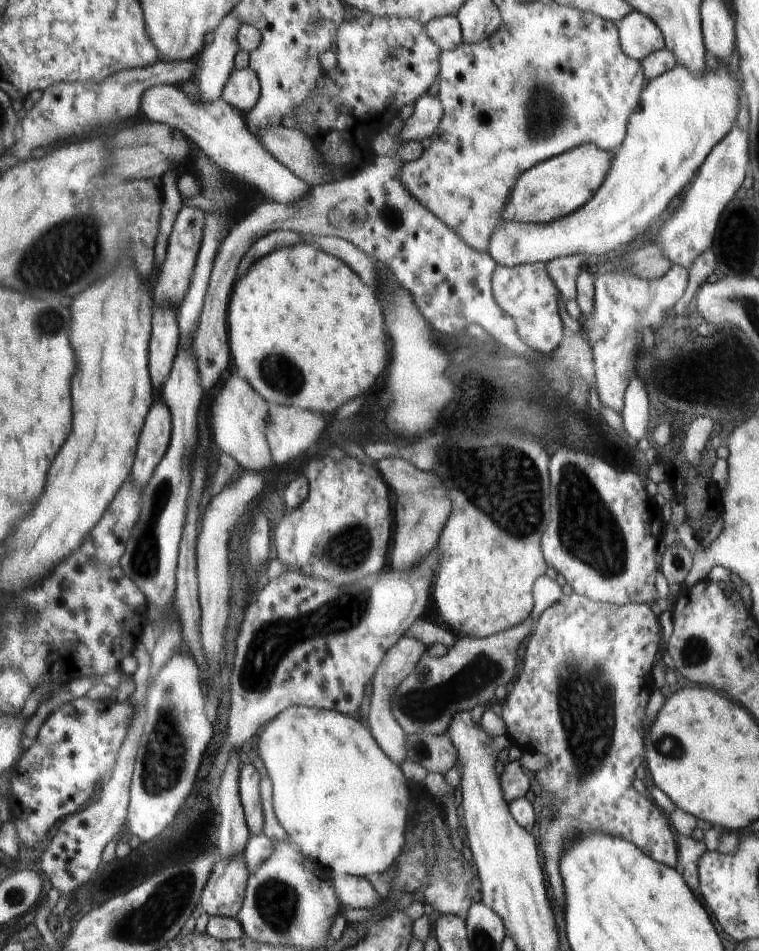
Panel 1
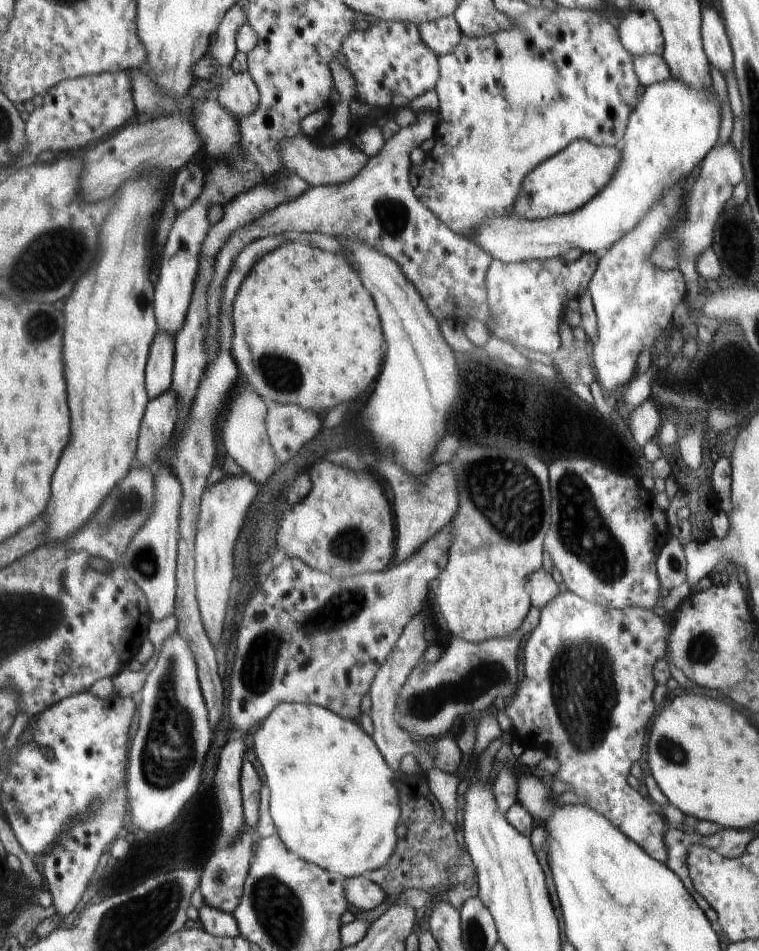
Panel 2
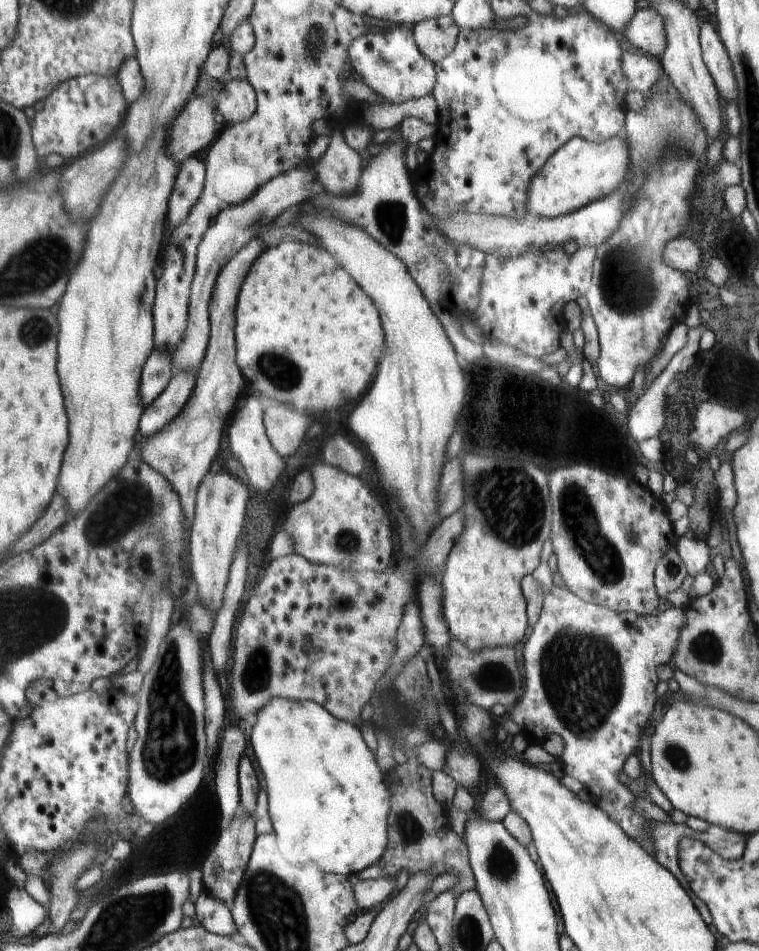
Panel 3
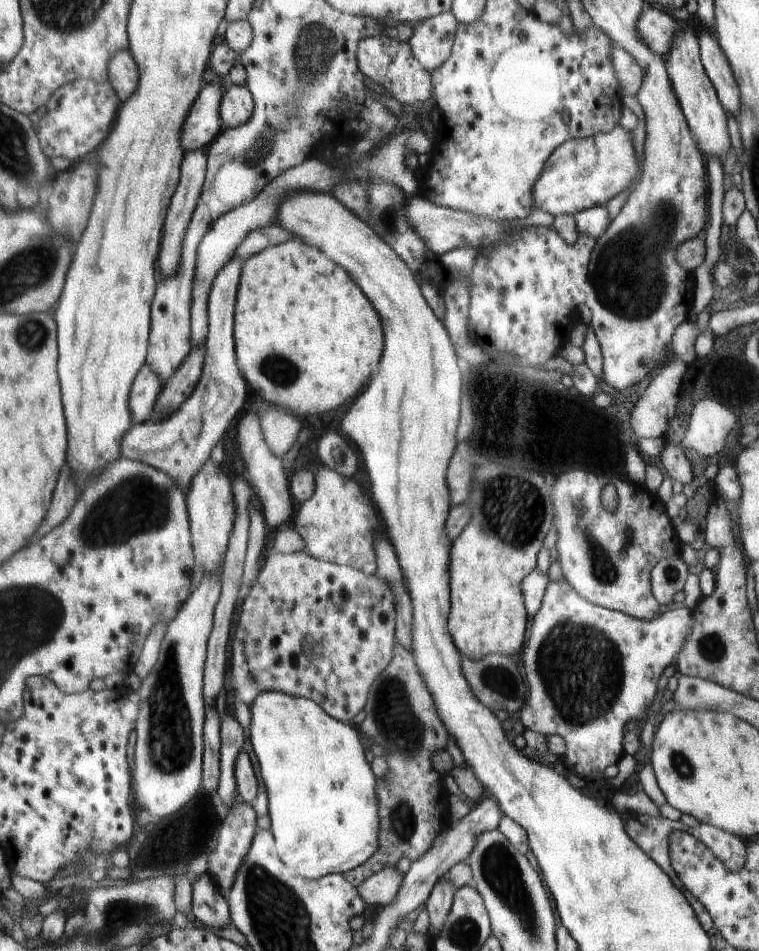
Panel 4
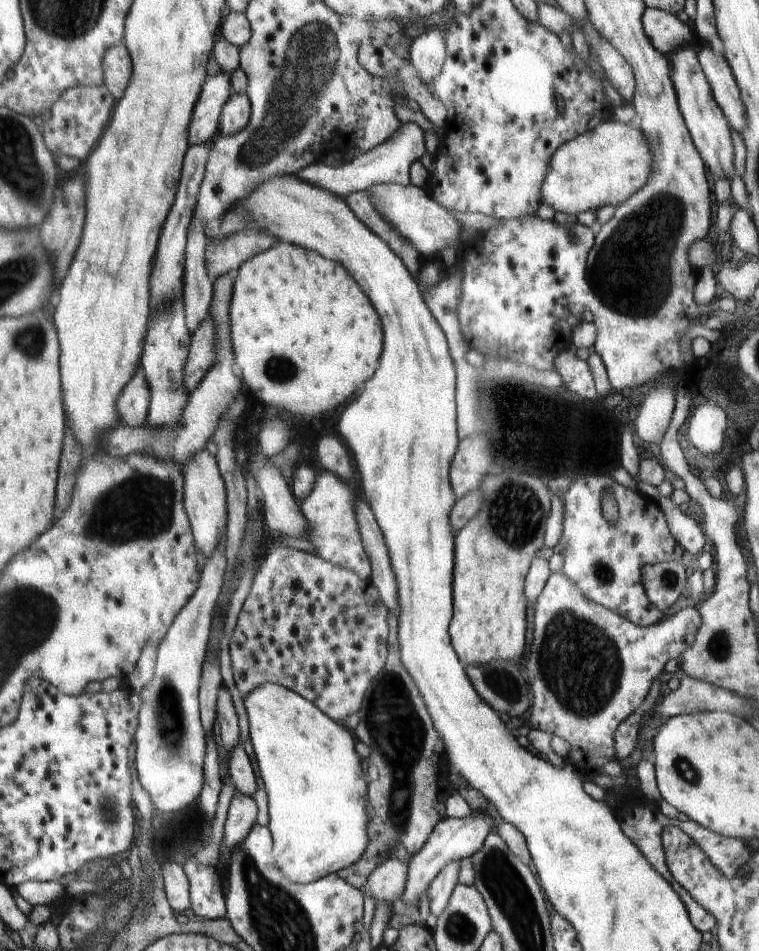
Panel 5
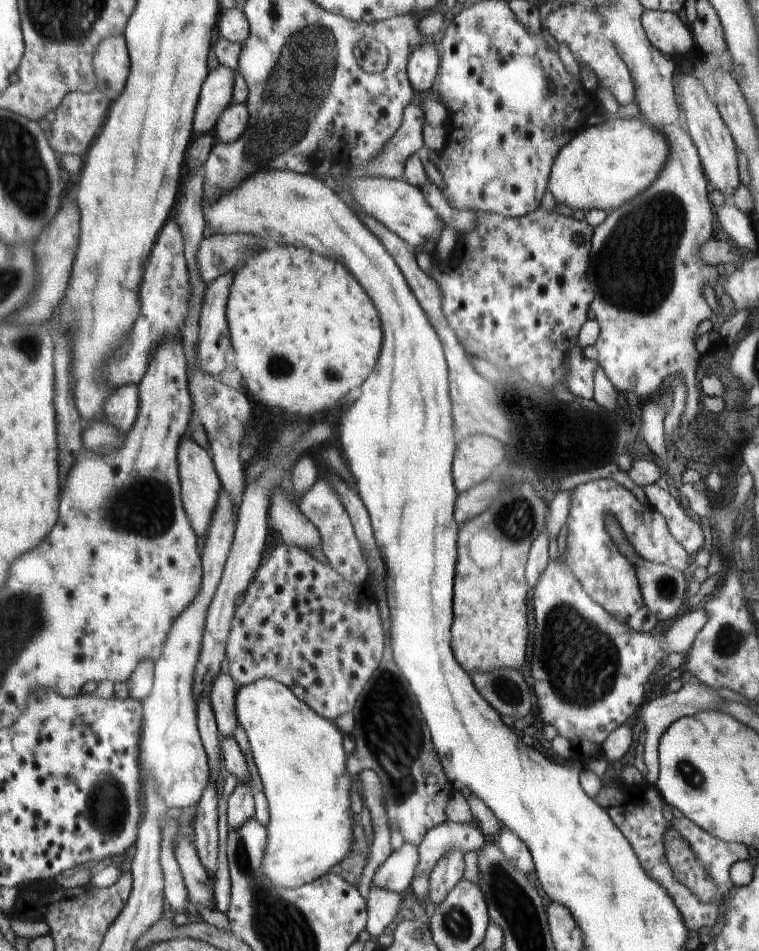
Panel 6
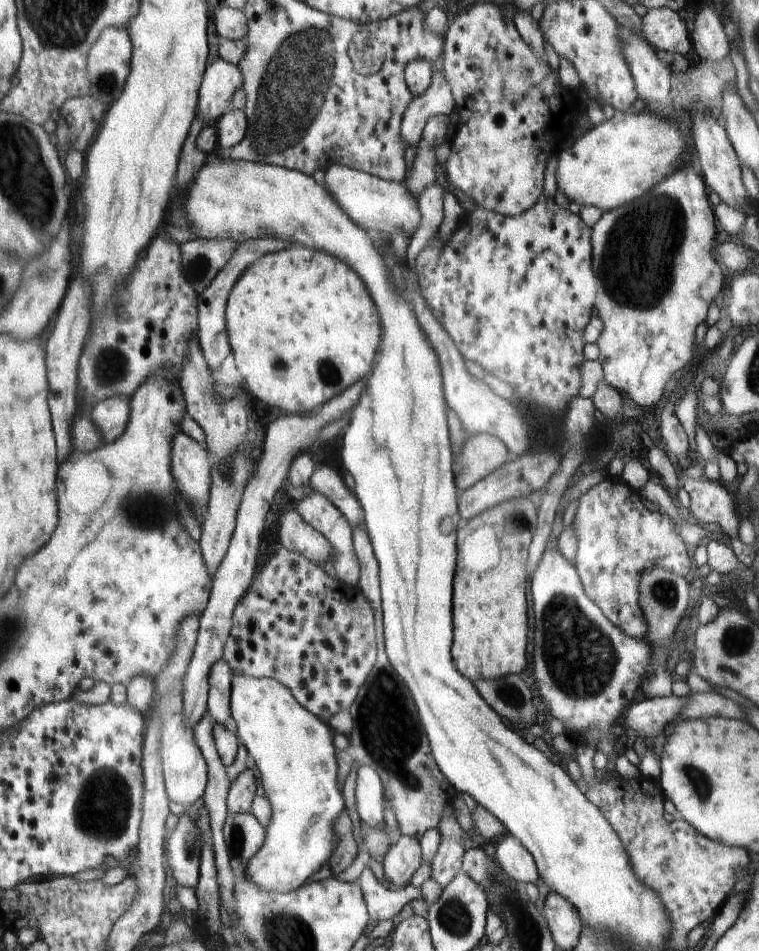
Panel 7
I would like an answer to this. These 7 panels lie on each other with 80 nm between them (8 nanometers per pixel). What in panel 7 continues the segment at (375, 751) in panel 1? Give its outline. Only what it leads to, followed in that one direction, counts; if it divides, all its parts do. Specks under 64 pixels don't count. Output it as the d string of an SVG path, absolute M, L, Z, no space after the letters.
M231 675L230 712L236 722L236 732L242 738L247 753L254 758L262 774L265 795L271 804L270 824L261 849L250 860L247 874L250 880L268 893L287 893L306 884L332 856L332 836L337 834L334 826L344 812L344 798L336 784L336 763L332 730L296 700L291 690L276 679Z

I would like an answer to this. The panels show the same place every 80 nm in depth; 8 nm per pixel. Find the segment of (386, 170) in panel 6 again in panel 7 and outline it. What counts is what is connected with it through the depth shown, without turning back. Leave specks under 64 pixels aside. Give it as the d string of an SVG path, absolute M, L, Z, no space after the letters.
M434 68L430 86L419 97L414 97L404 111L400 138L408 145L417 146L422 129L434 114L452 114L455 100L443 72Z

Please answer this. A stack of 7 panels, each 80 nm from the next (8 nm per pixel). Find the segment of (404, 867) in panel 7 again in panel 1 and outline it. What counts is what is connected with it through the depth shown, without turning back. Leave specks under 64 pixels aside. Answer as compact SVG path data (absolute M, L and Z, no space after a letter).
M337 874L333 878L333 885L339 895L340 902L346 908L373 908L382 898L378 896L372 883L366 877Z

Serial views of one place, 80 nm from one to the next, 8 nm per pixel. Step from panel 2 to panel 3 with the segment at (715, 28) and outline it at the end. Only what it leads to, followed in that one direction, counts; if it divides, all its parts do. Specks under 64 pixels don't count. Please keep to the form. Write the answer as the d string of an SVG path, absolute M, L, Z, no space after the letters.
M710 20L702 24L700 42L702 42L703 61L714 78L720 98L725 104L736 102L739 89L737 80L734 80L735 72L732 72L730 55L727 53L723 39L716 34L714 24Z

